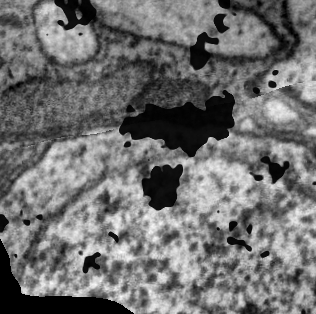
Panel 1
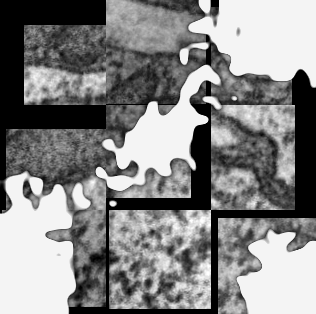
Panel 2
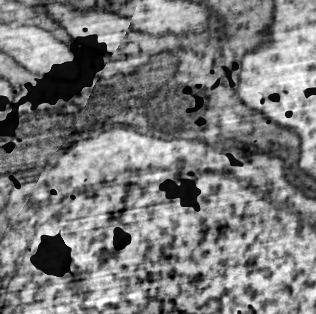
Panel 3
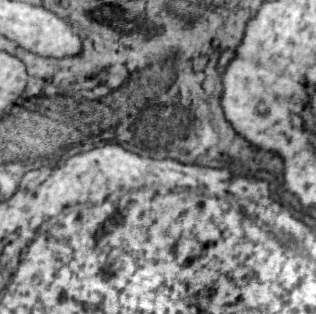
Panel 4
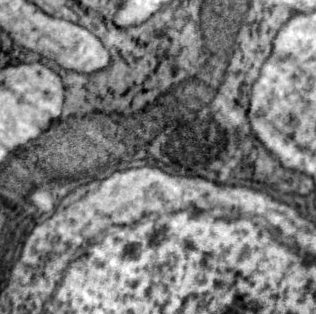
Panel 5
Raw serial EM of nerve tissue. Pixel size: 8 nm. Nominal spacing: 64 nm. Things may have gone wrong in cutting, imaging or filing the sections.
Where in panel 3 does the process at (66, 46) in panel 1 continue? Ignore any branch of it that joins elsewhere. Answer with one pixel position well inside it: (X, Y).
(39, 52)

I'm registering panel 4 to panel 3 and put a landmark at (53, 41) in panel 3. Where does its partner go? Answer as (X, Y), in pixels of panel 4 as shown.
(63, 25)

